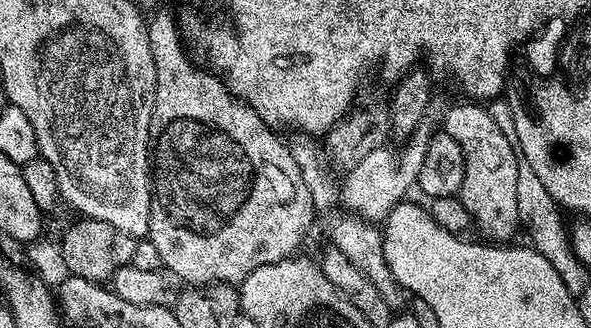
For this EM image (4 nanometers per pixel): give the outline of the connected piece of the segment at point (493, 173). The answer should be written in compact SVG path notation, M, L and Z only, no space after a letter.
M462 100L446 114L441 129L464 152L464 180L460 197L464 208L470 213L471 223L483 234L483 239L494 244L506 244L514 233L519 233L516 186L520 175L520 154L515 143L509 142L500 132L499 125L492 120L487 107Z

